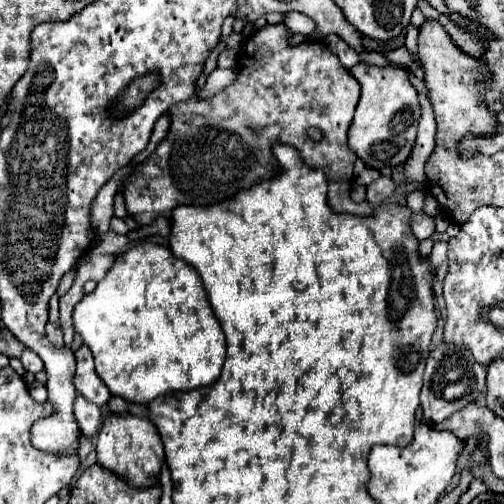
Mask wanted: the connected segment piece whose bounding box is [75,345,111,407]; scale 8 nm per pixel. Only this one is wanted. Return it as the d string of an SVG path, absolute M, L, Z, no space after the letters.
M87 345L79 347L75 351L75 361L77 361L77 371L75 371L75 389L79 395L83 395L87 401L103 407L109 399L111 393L105 387L105 383L97 377L95 367L93 367L93 357Z

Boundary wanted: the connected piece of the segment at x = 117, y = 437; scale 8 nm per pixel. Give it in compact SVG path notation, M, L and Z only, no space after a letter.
M109 413L99 431L95 449L97 449L97 463L113 471L115 475L127 479L127 483L131 483L133 487L143 487L151 483L151 479L159 475L161 461L165 459L163 443L157 427L149 419L141 419L135 415L121 417L121 415Z

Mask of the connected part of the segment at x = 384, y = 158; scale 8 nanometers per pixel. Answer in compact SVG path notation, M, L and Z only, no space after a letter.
M357 63L349 73L361 85L361 99L349 129L349 147L365 161L367 167L383 169L407 161L417 139L417 123L421 117L419 93L409 81L409 71L401 65L365 65Z

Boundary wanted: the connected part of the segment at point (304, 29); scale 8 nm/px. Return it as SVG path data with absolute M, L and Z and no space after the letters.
M295 11L283 13L283 25L287 27L287 31L289 31L291 35L297 35L297 33L309 35L309 33L313 31L313 27L315 27L315 23L313 23L307 15L295 13Z

